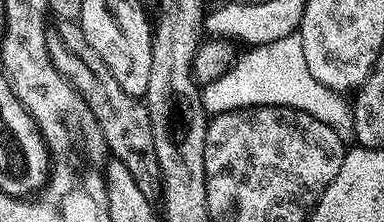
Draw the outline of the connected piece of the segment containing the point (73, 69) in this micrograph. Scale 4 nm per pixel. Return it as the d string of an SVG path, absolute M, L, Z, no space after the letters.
M56 22L49 29L48 47L55 67L73 82L87 107L91 107L99 123L99 131L103 131L105 148L112 160L123 163L123 167L131 171L135 187L139 187L139 191L143 191L149 201L156 202L161 195L161 172L159 159L155 155L155 135L151 135L151 115L144 100L127 95L127 91L119 87L115 75L107 71L107 63L103 63L103 59L91 51L87 35L83 35L78 22Z

